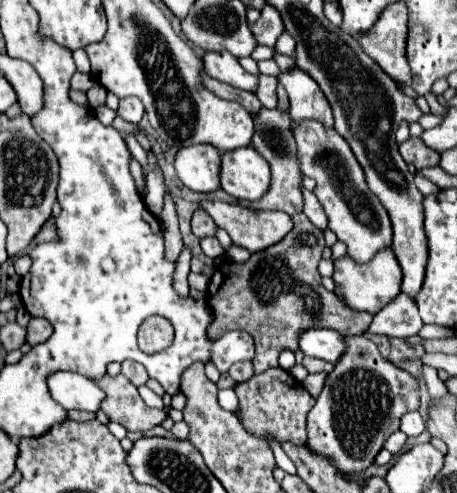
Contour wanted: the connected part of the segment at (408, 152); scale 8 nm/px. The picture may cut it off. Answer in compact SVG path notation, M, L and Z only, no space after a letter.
M409 138L399 144L399 152L407 164L413 164L417 170L439 164L439 154L423 144L421 138Z

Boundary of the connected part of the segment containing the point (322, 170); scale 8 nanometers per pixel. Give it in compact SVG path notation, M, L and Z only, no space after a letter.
M317 122L293 124L293 134L299 148L301 172L317 182L315 196L323 204L329 216L329 228L337 234L341 242L347 244L347 254L357 262L367 262L385 246L391 246L391 224L385 206L369 190L365 172L351 152L345 138L335 130L327 130Z

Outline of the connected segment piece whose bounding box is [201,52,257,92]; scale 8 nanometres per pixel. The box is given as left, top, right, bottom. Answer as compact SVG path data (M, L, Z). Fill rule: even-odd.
M205 52L203 54L203 68L205 72L225 84L231 84L241 90L253 92L257 88L257 76L245 72L239 64L239 60L229 52Z

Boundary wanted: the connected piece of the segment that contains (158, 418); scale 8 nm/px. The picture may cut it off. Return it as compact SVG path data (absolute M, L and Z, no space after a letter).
M105 374L101 378L93 378L93 382L105 392L101 410L113 422L119 422L127 430L133 430L133 432L149 430L167 418L163 410L145 406L145 402L137 392L137 386L131 384L123 374L117 374L117 376Z

